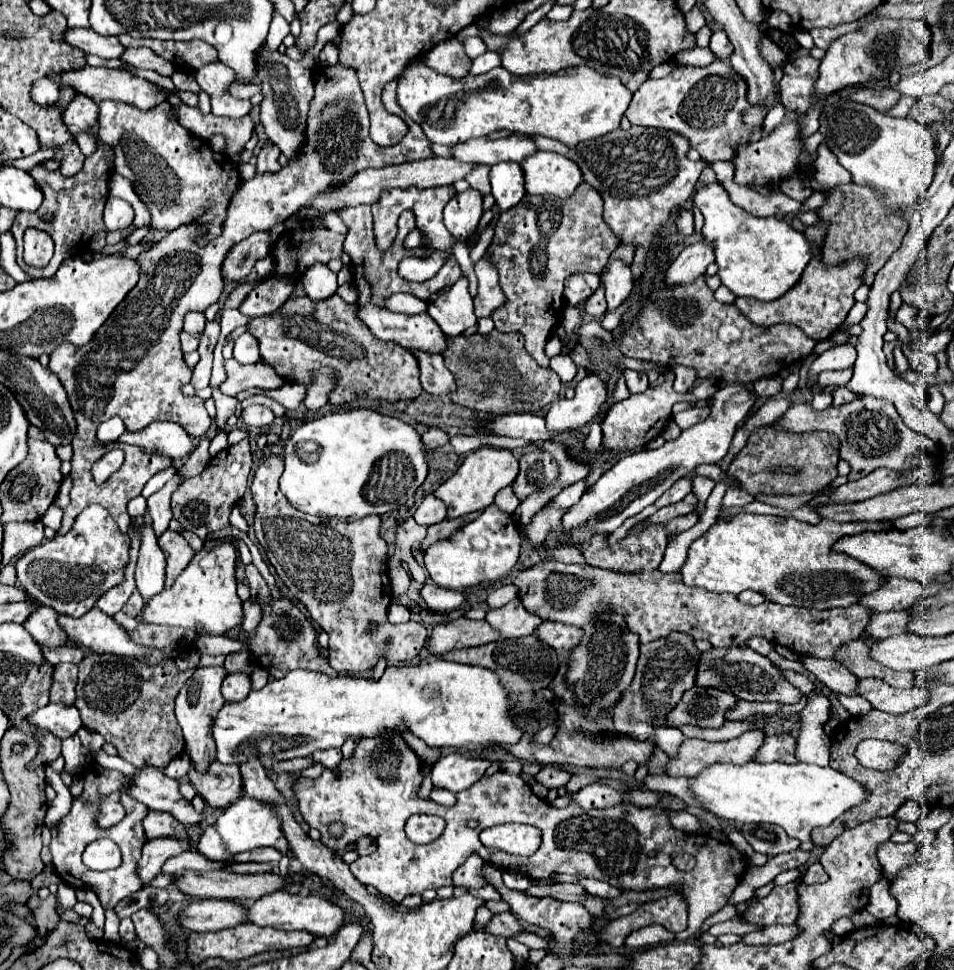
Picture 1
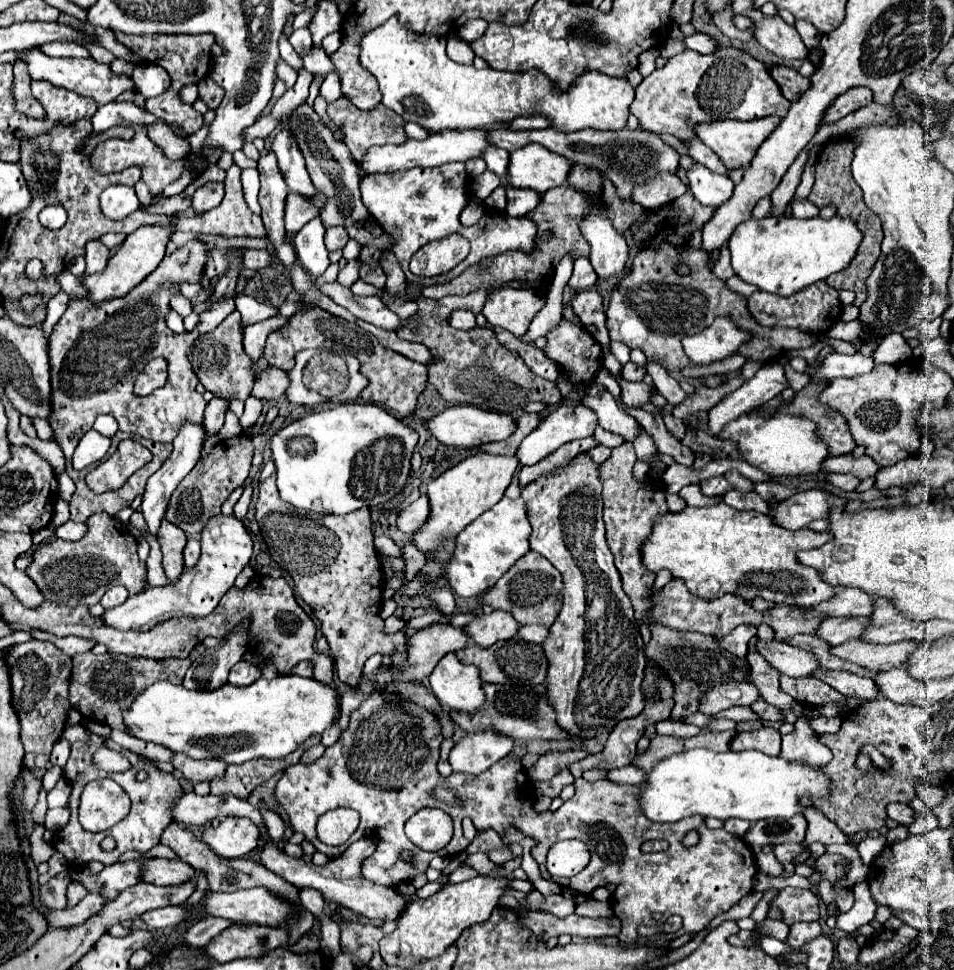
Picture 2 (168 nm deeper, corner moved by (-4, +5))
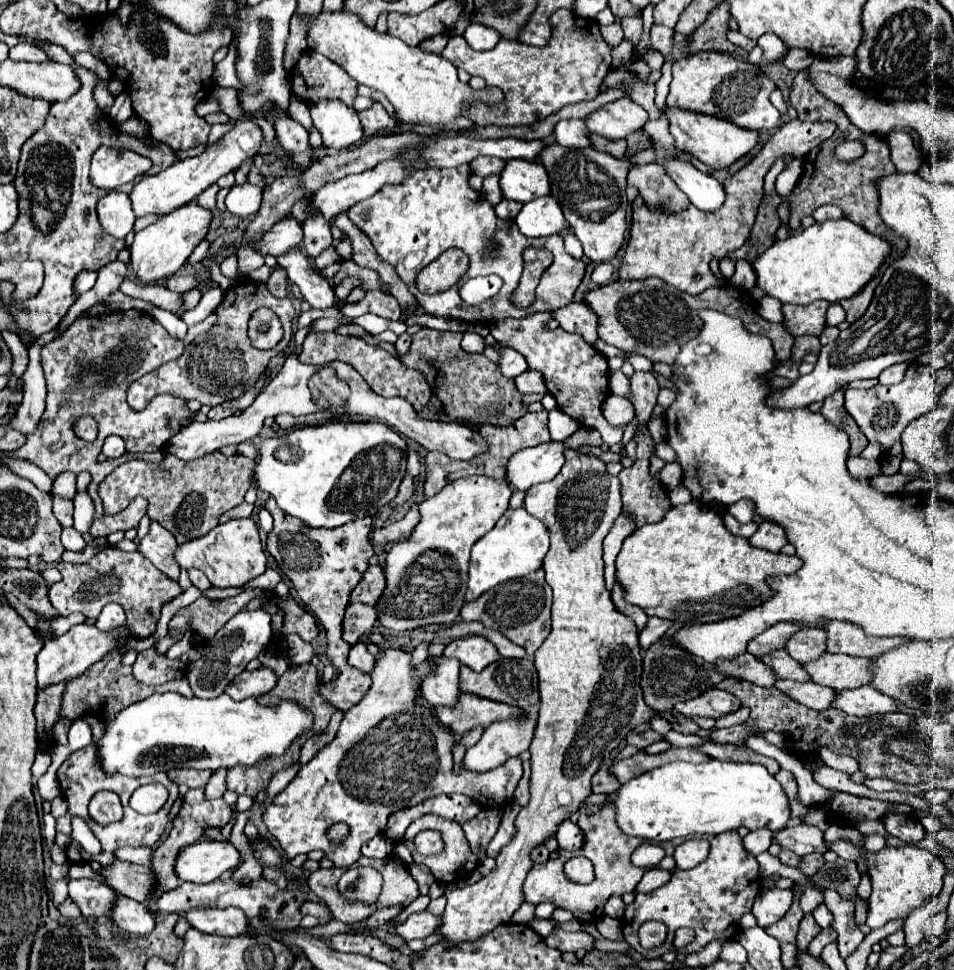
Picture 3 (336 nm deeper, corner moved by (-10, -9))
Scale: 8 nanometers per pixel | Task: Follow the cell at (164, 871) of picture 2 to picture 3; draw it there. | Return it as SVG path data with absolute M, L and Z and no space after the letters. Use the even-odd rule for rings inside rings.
M115 860L113 864L103 866L99 874L105 878L107 886L131 900L145 902L153 892L153 872L147 866Z

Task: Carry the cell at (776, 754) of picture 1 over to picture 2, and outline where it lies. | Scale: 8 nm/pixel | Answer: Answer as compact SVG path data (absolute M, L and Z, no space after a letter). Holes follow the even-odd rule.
M761 726L751 732L741 732L731 742L731 748L735 752L741 750L759 750L767 756L779 756L781 752L781 732L773 726Z

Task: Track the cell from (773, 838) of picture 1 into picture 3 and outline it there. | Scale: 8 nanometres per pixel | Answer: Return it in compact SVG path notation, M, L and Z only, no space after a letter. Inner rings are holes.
M787 826L775 834L775 840L781 844L781 848L793 850L797 856L807 856L811 852L825 854L827 844L823 840L823 832L815 826Z

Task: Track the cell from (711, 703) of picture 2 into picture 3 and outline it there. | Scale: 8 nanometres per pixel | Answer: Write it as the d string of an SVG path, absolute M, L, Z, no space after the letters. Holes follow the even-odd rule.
M711 688L711 690L707 690L707 694L701 694L699 698L679 702L679 706L673 706L673 710L677 710L679 714L685 714L685 716L705 716L705 718L717 720L719 716L737 710L739 706L741 704L733 694Z

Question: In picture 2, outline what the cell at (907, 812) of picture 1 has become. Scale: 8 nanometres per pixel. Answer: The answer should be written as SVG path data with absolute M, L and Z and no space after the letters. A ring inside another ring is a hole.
M889 804L887 806L887 812L889 812L889 818L897 820L903 826L909 826L913 822L913 808L911 806L905 806L905 804Z

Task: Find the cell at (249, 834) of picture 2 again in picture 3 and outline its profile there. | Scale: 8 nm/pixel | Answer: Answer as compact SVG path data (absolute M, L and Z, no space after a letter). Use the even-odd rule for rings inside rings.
M199 840L185 846L175 860L175 874L181 882L209 884L239 864L239 852L231 842Z

